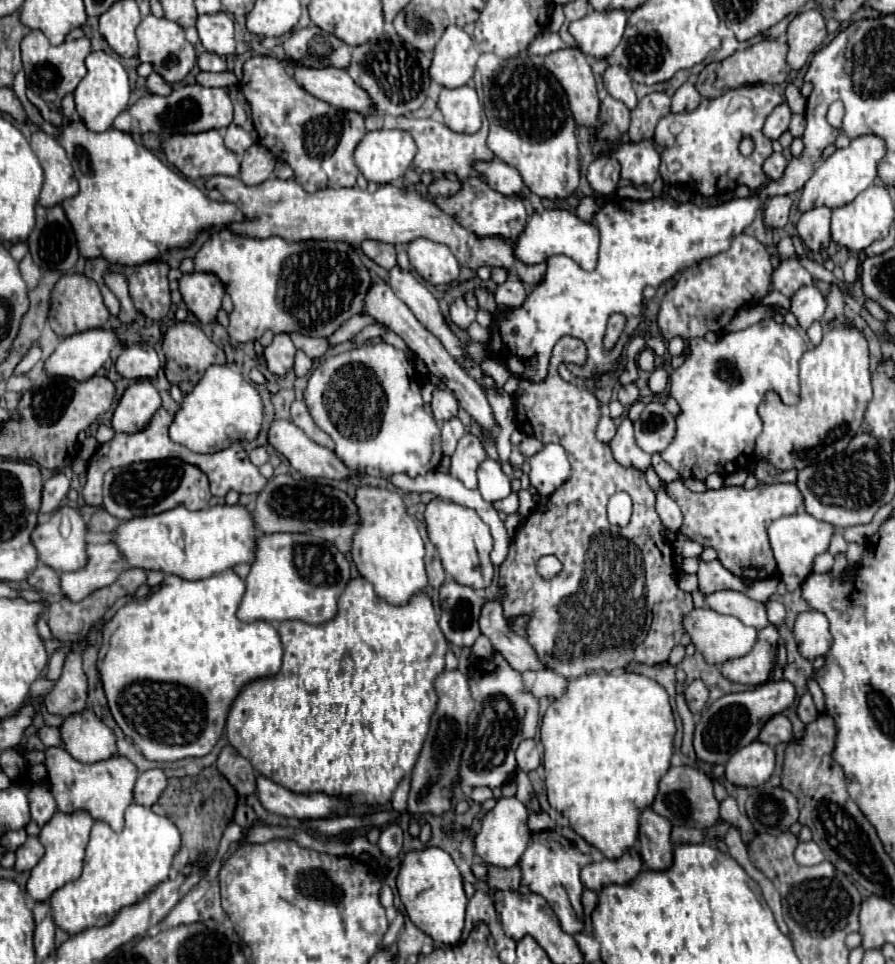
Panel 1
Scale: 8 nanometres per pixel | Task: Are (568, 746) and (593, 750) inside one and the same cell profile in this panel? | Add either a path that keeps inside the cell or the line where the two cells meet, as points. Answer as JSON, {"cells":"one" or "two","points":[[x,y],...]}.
{"cells":"one","points":[[580,746]]}

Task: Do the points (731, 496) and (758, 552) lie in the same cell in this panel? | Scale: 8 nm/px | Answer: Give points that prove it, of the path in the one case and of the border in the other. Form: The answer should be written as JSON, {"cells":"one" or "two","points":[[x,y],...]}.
{"cells":"one","points":[[749,519],[753,539]]}

